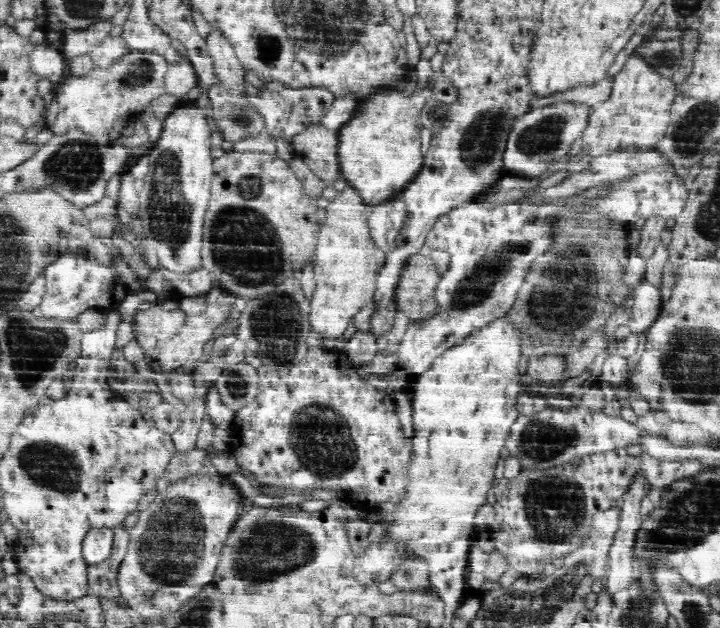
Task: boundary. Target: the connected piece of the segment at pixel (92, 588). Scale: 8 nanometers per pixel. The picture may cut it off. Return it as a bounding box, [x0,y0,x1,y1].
[87,526,128,600]

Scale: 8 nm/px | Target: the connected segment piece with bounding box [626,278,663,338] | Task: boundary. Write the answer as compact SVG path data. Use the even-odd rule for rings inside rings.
M644 278L640 284L634 286L632 302L632 314L626 324L631 328L632 335L642 338L660 312L660 304L663 302L661 287Z

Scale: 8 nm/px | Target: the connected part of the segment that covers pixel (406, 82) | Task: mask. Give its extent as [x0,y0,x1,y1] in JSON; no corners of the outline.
[337,63,438,205]

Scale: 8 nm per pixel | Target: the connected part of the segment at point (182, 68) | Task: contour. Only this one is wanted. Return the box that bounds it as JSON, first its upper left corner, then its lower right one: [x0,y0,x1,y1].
[164,57,201,100]

